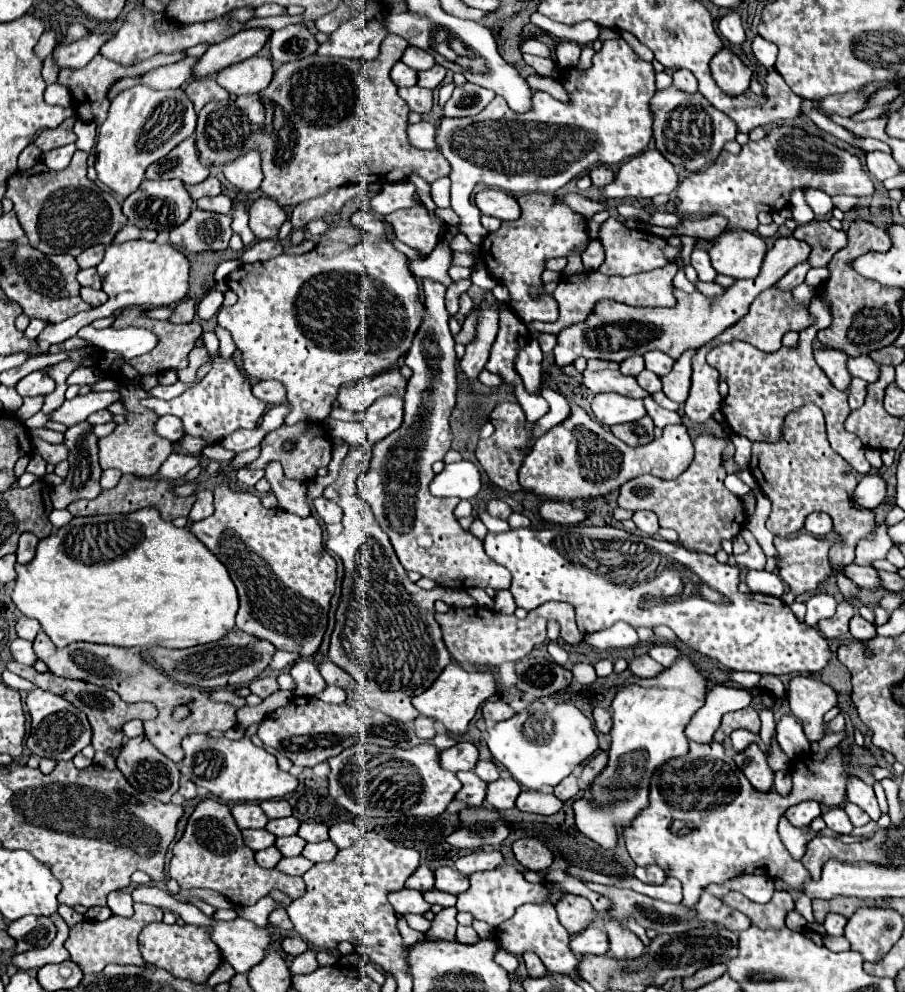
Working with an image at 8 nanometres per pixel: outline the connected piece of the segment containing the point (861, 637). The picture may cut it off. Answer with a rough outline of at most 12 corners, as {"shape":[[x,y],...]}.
{"shape":[[854,615],[850,635],[856,641],[876,637],[876,627],[864,617]]}

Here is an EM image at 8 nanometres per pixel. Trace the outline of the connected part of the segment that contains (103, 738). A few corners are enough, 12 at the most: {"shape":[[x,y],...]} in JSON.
{"shape":[[18,661],[8,669],[88,715],[94,761],[115,760],[122,725],[156,719],[152,703],[124,703],[114,691],[38,673]]}

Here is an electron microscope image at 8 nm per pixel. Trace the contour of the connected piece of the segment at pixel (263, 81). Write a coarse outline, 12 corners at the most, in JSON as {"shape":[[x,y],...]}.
{"shape":[[252,57],[218,73],[218,85],[252,95],[270,85],[274,65]]}

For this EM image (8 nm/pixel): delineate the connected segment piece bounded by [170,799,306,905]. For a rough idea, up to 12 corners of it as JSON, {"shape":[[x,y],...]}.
{"shape":[[196,805],[174,845],[170,877],[254,905],[292,899],[302,877],[256,865],[230,807]]}

